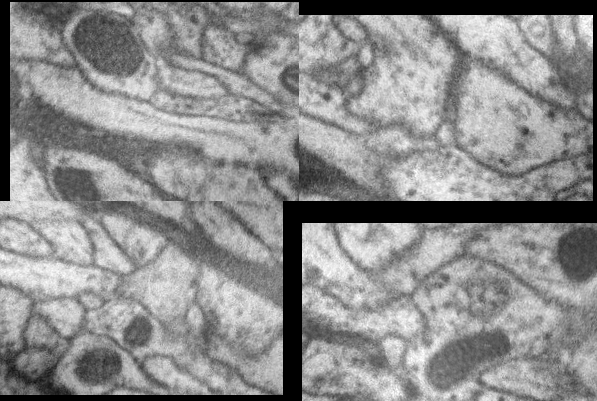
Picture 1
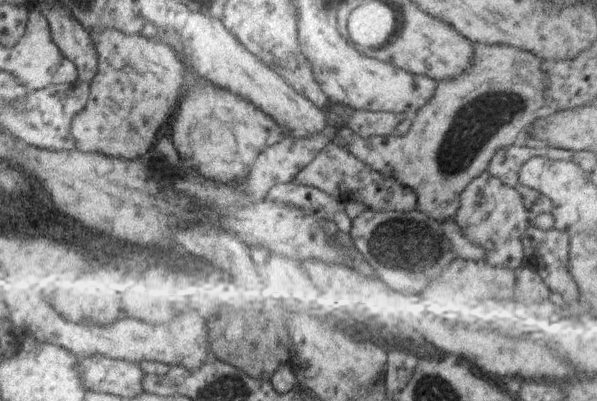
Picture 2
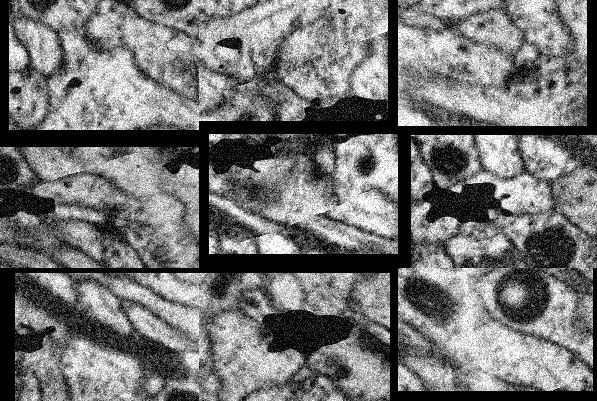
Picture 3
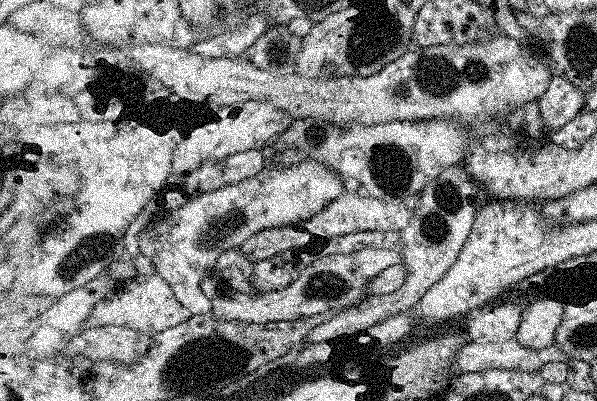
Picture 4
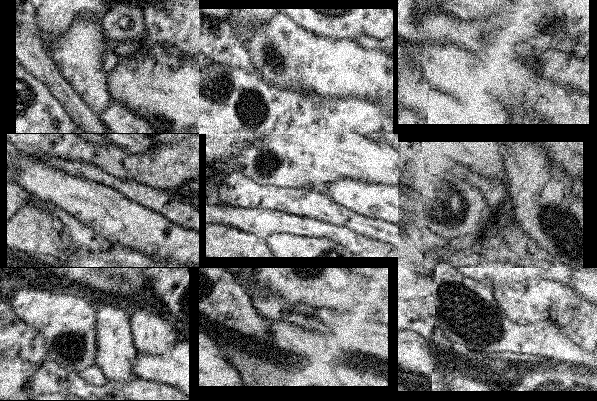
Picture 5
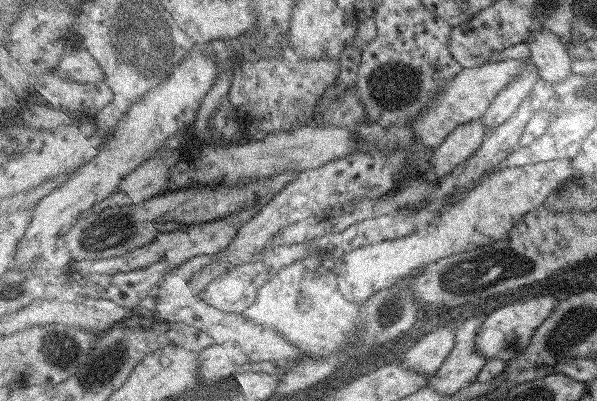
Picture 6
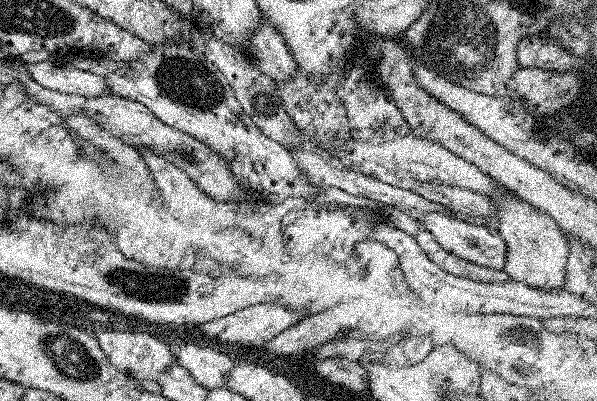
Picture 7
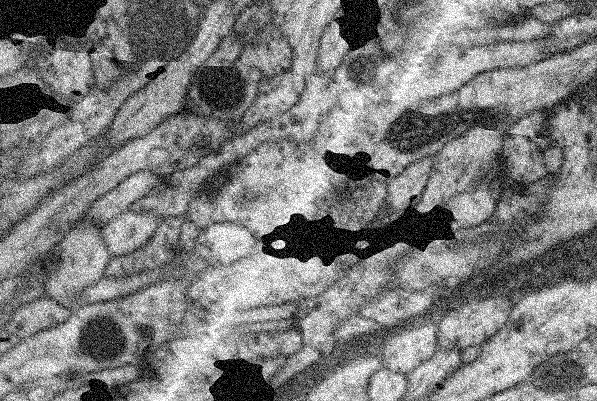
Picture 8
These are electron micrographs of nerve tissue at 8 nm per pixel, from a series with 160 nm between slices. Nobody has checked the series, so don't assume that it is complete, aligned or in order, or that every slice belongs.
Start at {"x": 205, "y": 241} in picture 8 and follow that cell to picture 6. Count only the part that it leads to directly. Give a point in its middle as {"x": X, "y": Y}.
{"x": 234, "y": 290}

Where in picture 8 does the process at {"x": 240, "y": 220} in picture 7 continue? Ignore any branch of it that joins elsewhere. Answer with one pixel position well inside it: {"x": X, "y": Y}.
{"x": 405, "y": 191}

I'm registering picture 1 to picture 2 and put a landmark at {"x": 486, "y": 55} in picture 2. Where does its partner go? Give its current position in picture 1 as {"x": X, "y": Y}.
{"x": 474, "y": 278}

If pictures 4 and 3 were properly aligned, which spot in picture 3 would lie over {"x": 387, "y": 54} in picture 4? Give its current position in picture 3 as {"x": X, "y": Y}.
{"x": 416, "y": 314}

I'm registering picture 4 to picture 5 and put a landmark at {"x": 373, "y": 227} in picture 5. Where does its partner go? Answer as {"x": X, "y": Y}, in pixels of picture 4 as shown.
{"x": 286, "y": 240}

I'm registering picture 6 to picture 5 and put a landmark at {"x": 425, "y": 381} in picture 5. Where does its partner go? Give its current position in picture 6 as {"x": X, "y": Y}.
{"x": 156, "y": 400}

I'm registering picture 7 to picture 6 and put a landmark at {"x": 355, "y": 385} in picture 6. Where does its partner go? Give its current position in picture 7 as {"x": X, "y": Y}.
{"x": 263, "y": 363}

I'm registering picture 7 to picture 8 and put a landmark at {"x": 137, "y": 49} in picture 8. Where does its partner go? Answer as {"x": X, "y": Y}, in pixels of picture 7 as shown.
{"x": 491, "y": 69}

